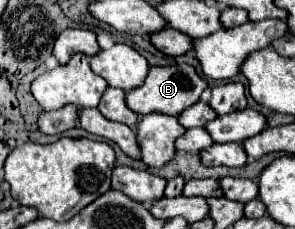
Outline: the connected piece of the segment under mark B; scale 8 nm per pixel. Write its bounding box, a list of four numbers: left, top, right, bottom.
[125,65,207,115]

